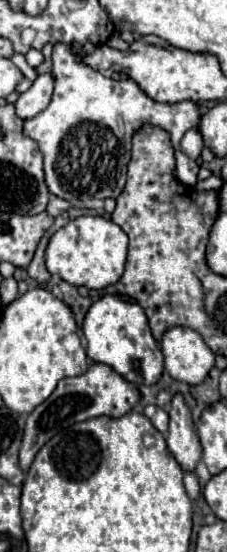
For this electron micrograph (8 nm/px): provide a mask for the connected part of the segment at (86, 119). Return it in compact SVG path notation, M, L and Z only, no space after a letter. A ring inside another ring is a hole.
M55 44L51 74L55 80L51 104L35 118L25 120L23 132L39 144L45 158L45 182L55 196L85 202L99 198L99 190L111 190L115 170L123 170L123 174L127 172L133 134L147 124L169 132L175 154L175 178L179 178L183 186L195 186L199 164L179 148L183 134L199 122L199 108L195 102L153 102L133 80L113 80L87 66L73 54L71 44ZM115 146L121 148L115 150ZM123 154L127 154L127 160Z

